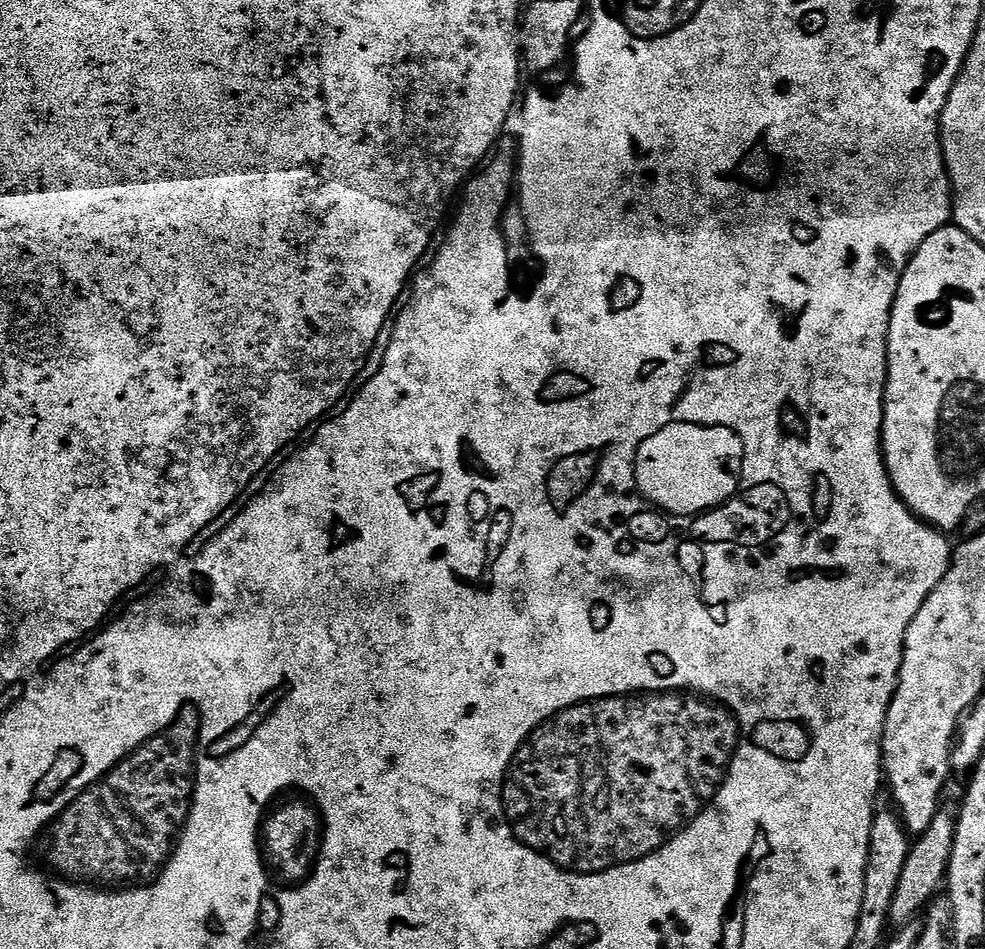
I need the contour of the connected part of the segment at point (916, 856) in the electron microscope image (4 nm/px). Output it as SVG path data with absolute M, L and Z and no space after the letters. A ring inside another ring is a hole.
M941 807L934 822L911 841L906 858L906 867L898 881L898 890L894 890L894 902L890 902L890 921L893 925L911 924L921 915L922 910L937 899L944 888L944 875L950 866L950 850L954 847L954 830L956 829L956 808Z

